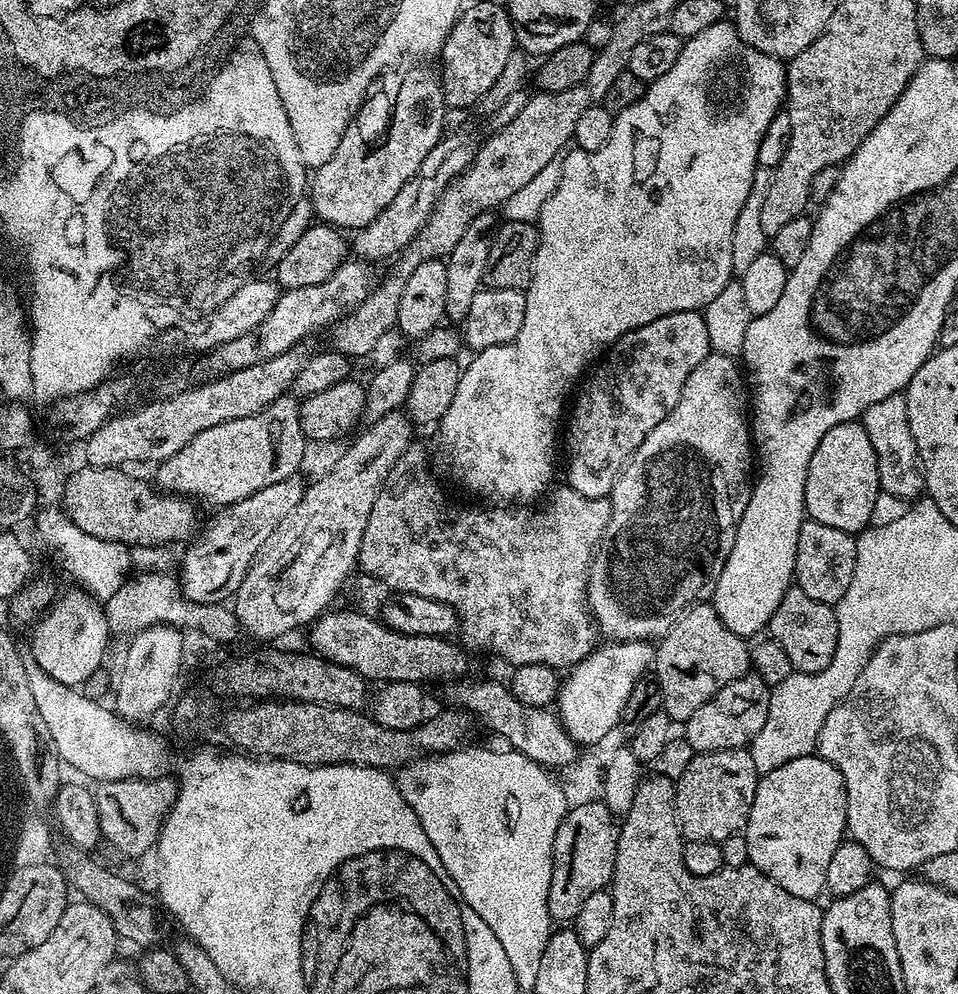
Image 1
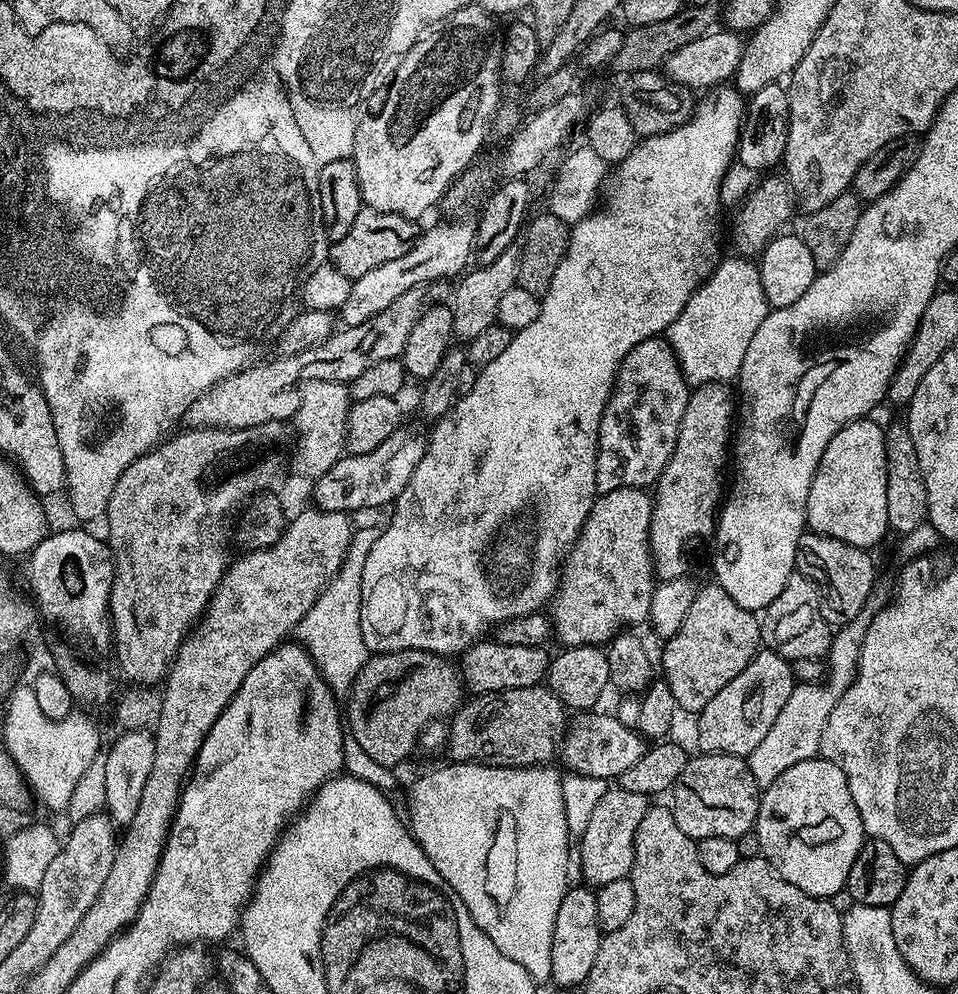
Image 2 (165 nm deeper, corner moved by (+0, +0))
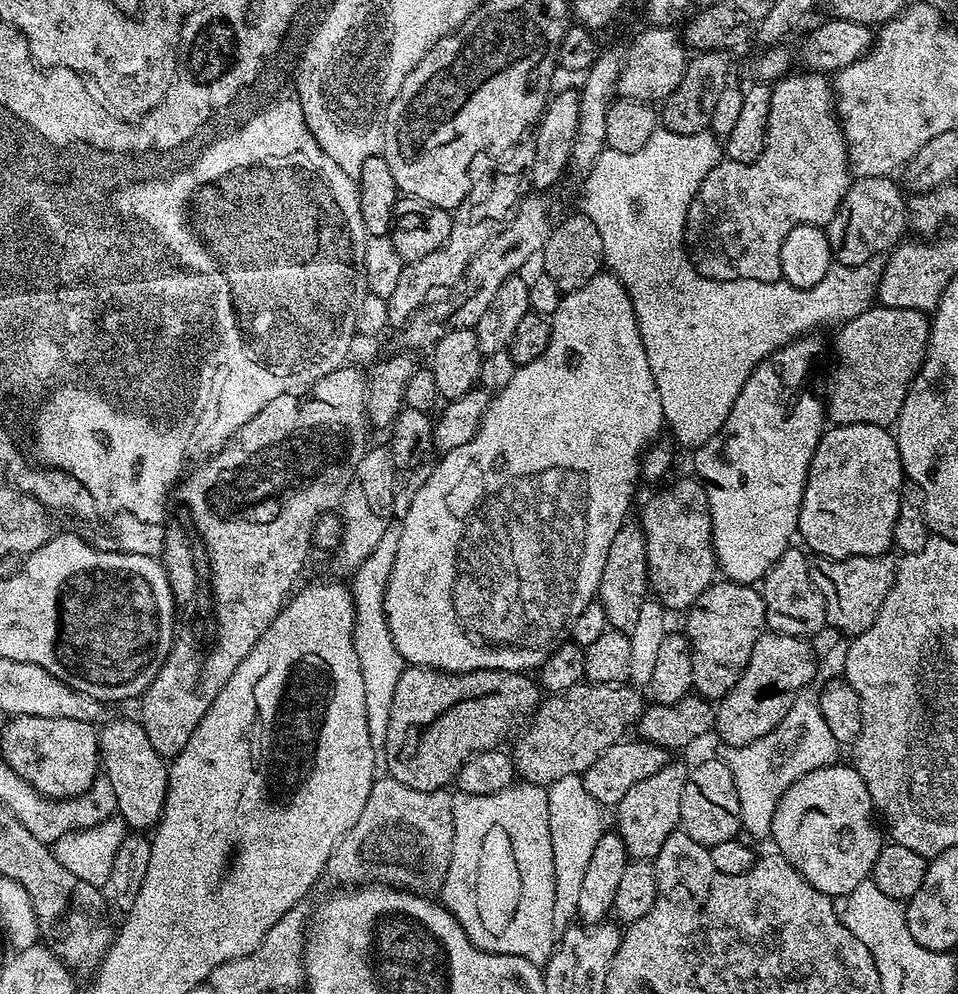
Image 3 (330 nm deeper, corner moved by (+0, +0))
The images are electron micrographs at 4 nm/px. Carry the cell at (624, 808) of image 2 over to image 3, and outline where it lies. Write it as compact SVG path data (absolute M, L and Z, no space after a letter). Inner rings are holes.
M670 762L665 768L658 770L658 774L642 778L642 782L637 782L626 794L626 798L622 798L622 802L614 805L614 828L619 832L632 860L655 861L658 850L662 850L666 838L670 838L670 834L681 827L682 792L688 776L687 767L683 768L676 762Z

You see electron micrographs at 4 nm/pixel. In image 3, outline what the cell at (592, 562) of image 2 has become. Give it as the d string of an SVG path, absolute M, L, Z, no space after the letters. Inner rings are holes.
M699 479L676 480L672 488L656 492L644 504L638 523L644 530L650 569L650 588L665 609L683 613L718 576L712 545L710 502Z

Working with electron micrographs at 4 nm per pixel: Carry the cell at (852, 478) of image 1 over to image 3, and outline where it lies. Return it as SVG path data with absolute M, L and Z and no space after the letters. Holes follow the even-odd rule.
M838 424L829 427L821 436L810 462L800 507L799 539L804 539L803 543L815 555L828 556L831 560L885 555L893 547L894 522L898 518L900 491L905 483L896 438L888 428L879 428L873 424Z

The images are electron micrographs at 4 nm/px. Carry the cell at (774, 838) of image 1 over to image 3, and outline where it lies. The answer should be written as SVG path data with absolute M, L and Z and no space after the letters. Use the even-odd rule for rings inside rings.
M828 764L798 778L798 782L794 782L778 802L770 833L770 840L776 843L775 851L785 856L790 866L794 866L794 870L798 870L798 874L802 874L802 878L814 886L814 890L833 898L851 896L858 885L871 877L872 867L882 847L881 829L874 819L872 799L866 790L866 782L862 782L856 768L844 764Z

